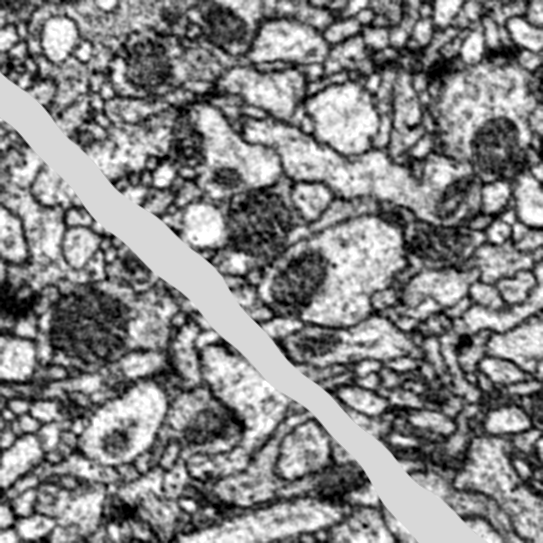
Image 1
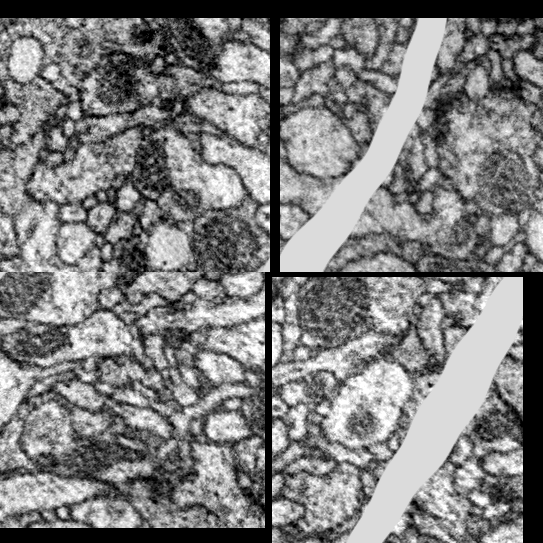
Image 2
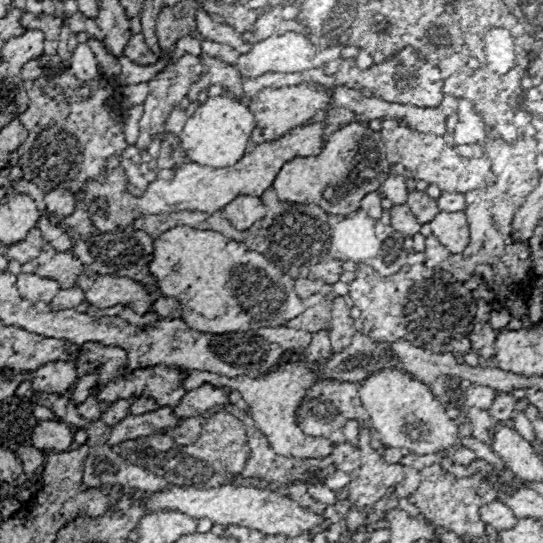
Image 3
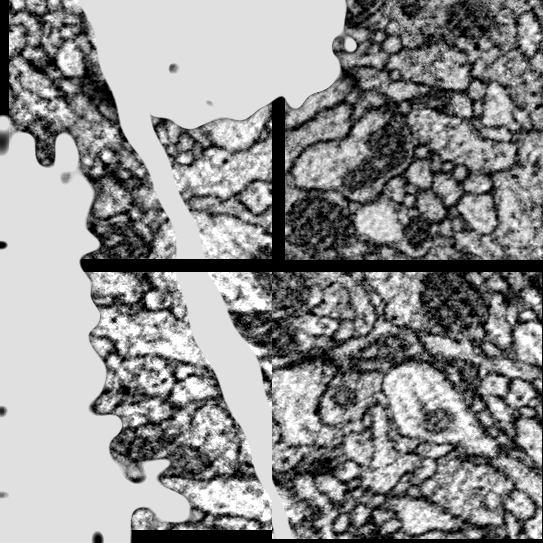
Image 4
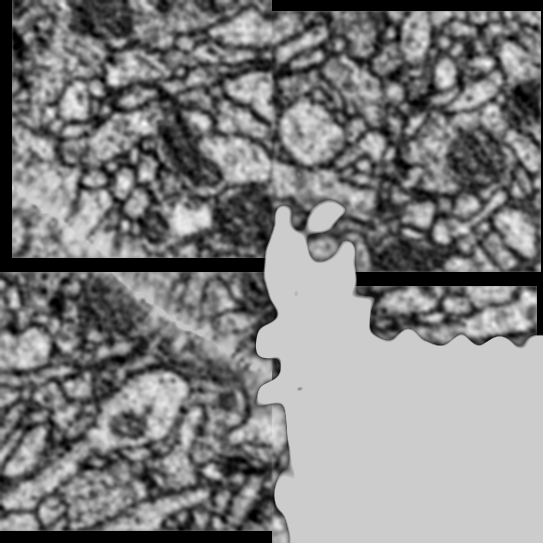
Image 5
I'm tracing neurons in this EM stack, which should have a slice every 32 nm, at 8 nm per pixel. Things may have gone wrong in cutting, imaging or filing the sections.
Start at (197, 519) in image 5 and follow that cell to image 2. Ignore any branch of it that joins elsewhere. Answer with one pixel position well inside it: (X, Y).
(435, 493)

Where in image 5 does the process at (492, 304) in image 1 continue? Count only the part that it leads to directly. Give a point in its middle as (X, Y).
(452, 305)

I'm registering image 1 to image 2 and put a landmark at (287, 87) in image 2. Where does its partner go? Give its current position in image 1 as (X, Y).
(314, 63)

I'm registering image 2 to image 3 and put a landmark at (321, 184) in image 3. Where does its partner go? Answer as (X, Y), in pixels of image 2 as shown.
(197, 190)

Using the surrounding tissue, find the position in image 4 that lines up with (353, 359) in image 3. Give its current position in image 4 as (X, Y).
(377, 346)

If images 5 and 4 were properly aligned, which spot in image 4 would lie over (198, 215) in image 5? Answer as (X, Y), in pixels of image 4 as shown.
(368, 220)

